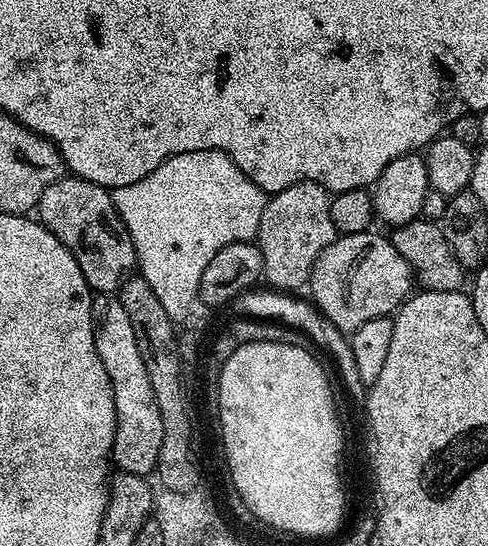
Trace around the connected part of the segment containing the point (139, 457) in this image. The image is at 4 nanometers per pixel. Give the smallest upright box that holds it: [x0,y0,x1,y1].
[94,294,164,476]

